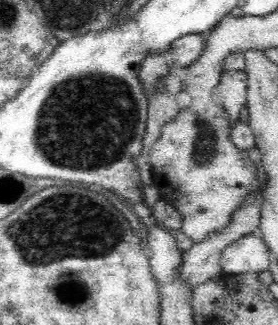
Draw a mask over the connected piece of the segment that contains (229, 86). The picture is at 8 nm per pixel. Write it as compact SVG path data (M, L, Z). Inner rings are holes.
M226 71L222 73L220 84L216 87L221 95L226 115L236 121L242 105L247 103L247 74L245 71Z

